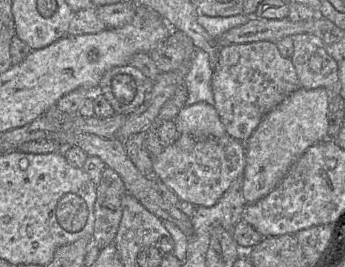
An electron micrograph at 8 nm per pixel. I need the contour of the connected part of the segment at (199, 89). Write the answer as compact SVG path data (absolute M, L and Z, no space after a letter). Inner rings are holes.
M196 49L185 78L188 91L186 105L205 102L214 106L215 100L211 86L212 74L209 55L201 49Z

